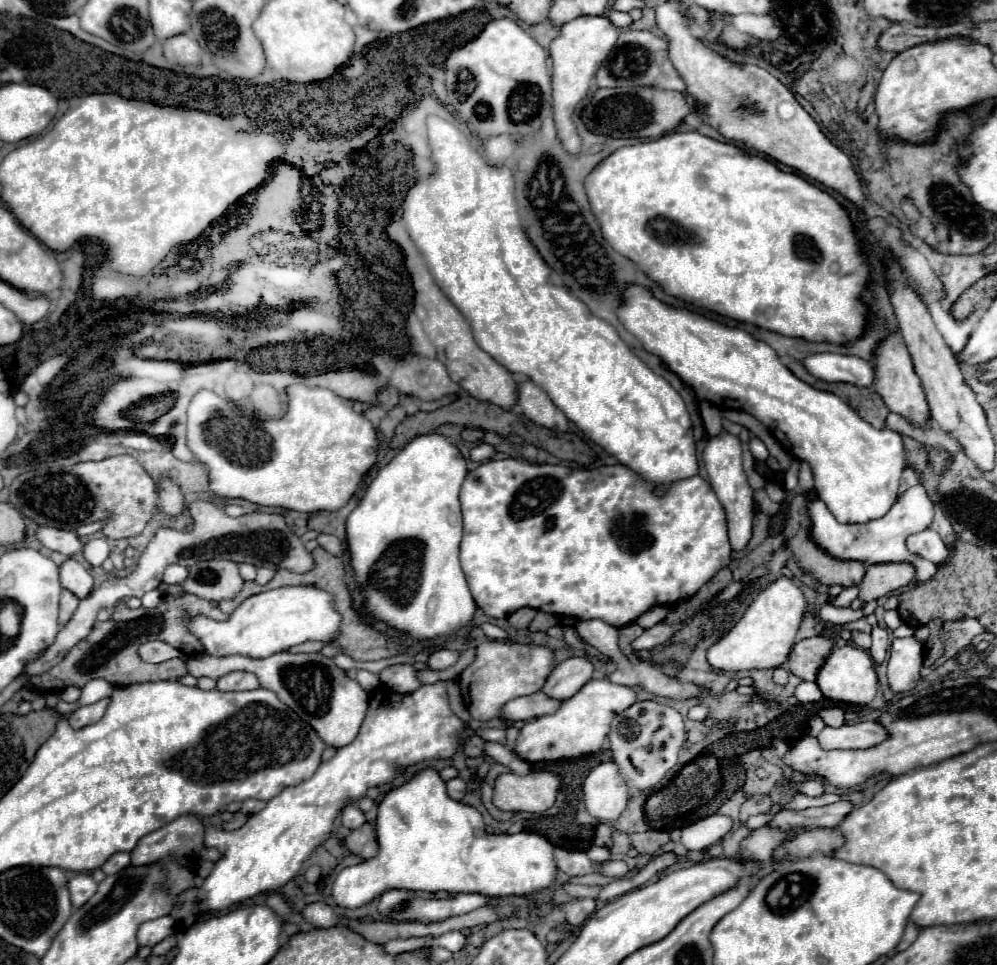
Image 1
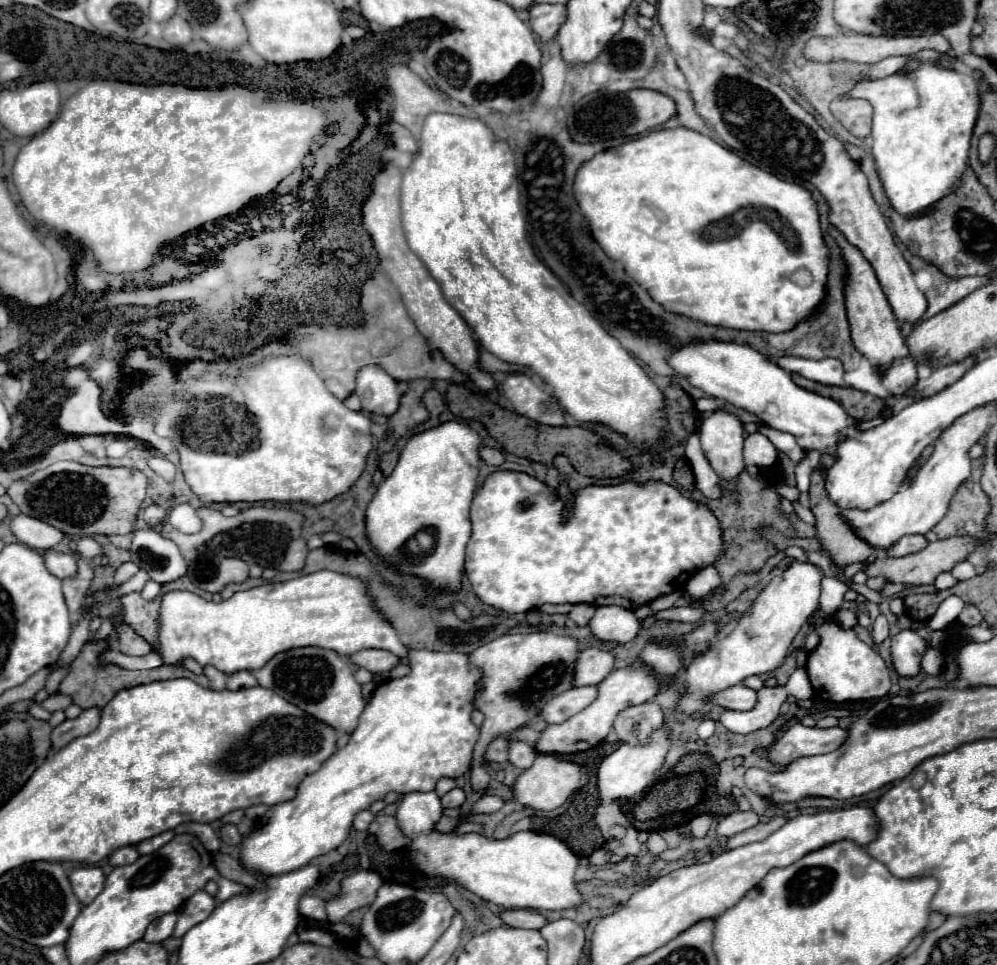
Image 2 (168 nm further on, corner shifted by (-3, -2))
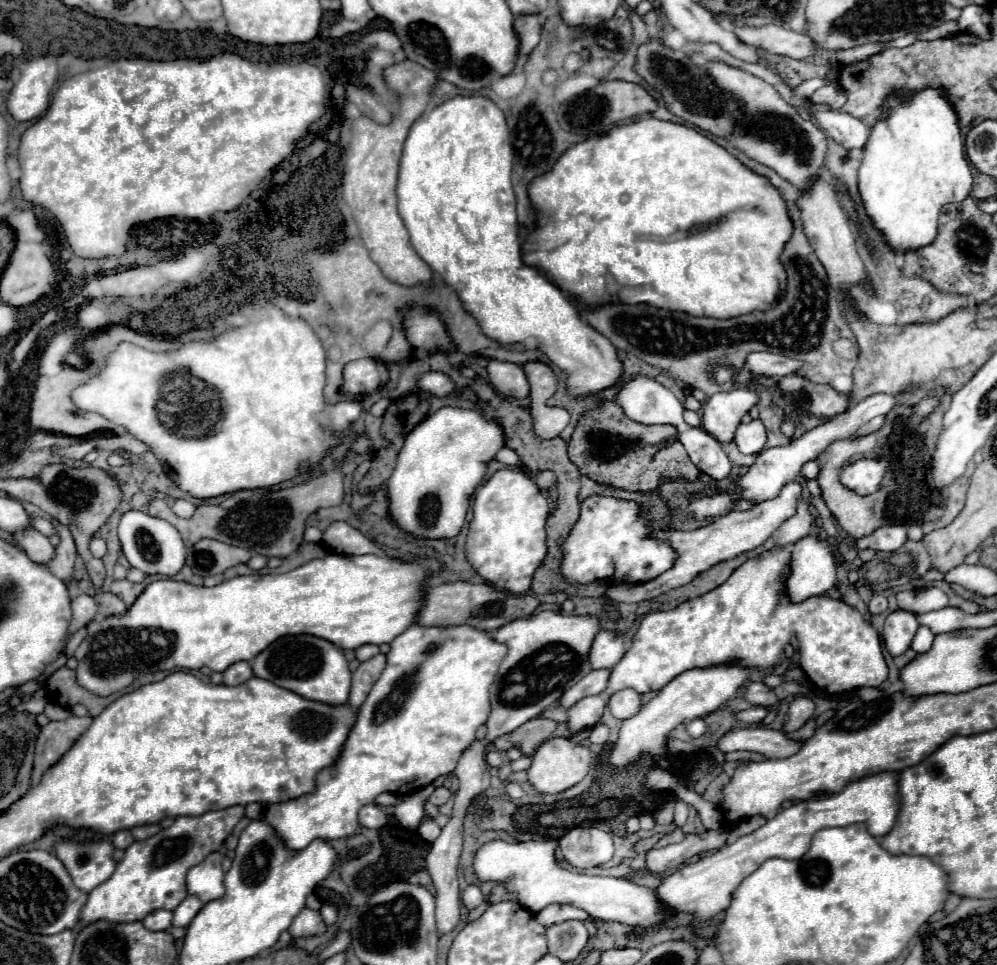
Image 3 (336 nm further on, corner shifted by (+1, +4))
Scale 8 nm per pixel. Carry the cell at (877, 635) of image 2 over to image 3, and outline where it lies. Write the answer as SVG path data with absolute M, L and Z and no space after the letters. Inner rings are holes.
M874 594L874 598L872 598L870 604L868 604L868 610L870 610L872 616L882 614L882 612L888 610L888 600L886 600L884 596L880 596L880 594Z

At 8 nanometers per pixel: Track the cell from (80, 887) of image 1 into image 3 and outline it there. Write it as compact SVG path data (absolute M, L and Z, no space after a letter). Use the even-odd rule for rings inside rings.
M110 840L98 842L60 842L56 858L66 866L74 886L82 892L106 882L114 872L114 846Z

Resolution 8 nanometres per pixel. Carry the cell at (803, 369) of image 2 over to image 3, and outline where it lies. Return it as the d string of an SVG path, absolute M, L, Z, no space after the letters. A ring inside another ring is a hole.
M752 352L746 358L746 368L754 376L780 380L786 374L796 374L800 368L804 368L804 362L796 358L786 358L782 354L772 354L772 352Z

